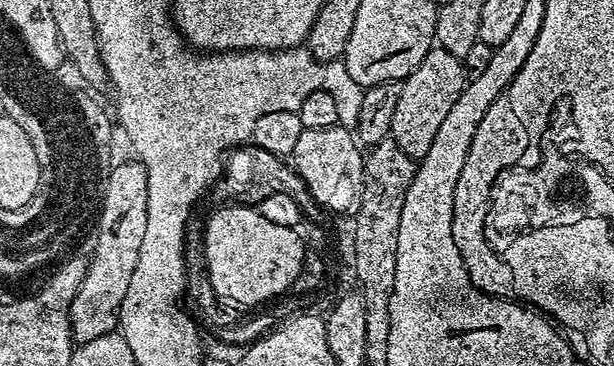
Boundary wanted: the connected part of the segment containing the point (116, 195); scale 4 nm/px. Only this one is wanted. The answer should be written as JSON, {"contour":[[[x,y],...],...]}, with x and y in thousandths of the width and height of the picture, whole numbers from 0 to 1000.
{"contour":[[[195,437],[184,454],[176,478],[174,519],[169,522],[166,579],[156,612],[160,650],[153,658],[153,705],[140,724],[140,749],[127,787],[124,817],[117,817],[114,842],[114,918],[132,937],[163,923],[194,896],[192,863],[202,828],[202,806],[208,798],[208,773],[215,762],[215,740],[221,740],[221,708],[228,708],[228,672],[235,653],[235,628],[241,623],[241,478],[231,443]]]}

